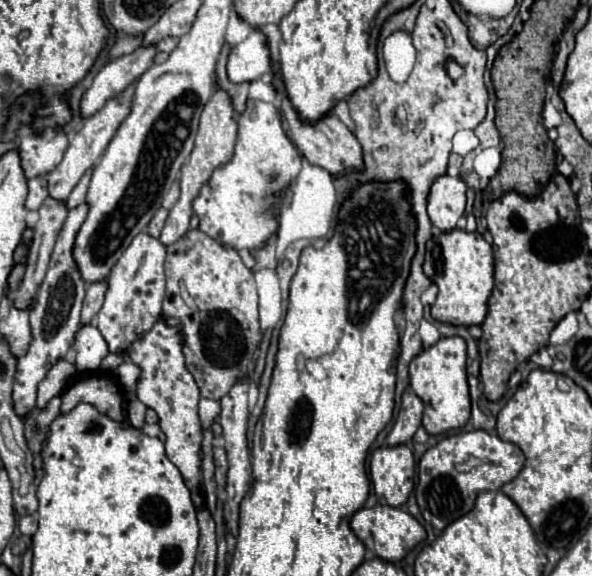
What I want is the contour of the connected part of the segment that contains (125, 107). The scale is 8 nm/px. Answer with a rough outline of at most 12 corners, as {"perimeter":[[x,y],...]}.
{"perimeter":[[136,82],[84,120],[48,190],[66,200],[130,114]]}

